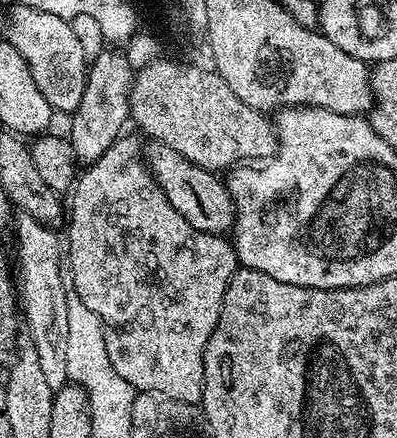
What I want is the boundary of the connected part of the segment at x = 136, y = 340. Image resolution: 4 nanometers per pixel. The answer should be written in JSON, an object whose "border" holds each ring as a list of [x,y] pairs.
{"border":[[[120,135],[113,143],[113,147],[109,147],[109,151],[105,151],[105,155],[101,155],[101,159],[90,162],[84,168],[87,170],[84,173],[82,170],[78,174],[77,180],[70,190],[71,207],[69,203],[69,216],[65,221],[65,224],[67,223],[65,261],[66,264],[67,261],[71,264],[69,285],[74,296],[79,297],[81,303],[85,303],[85,307],[89,307],[89,311],[93,311],[93,315],[97,315],[103,320],[105,351],[109,351],[109,363],[113,363],[113,371],[117,371],[117,375],[121,375],[121,379],[125,379],[125,383],[129,383],[140,393],[158,394],[160,397],[179,400],[181,403],[195,407],[203,399],[205,343],[209,343],[209,335],[213,335],[213,327],[217,327],[217,319],[221,315],[221,303],[225,299],[225,291],[233,279],[235,270],[240,268],[240,263],[235,254],[234,244],[226,236],[197,231],[197,227],[185,223],[183,216],[177,211],[173,211],[173,203],[169,203],[169,199],[165,199],[162,189],[155,182],[155,176],[143,162],[145,157],[144,146],[142,144],[139,146],[137,138],[127,136]]]}

